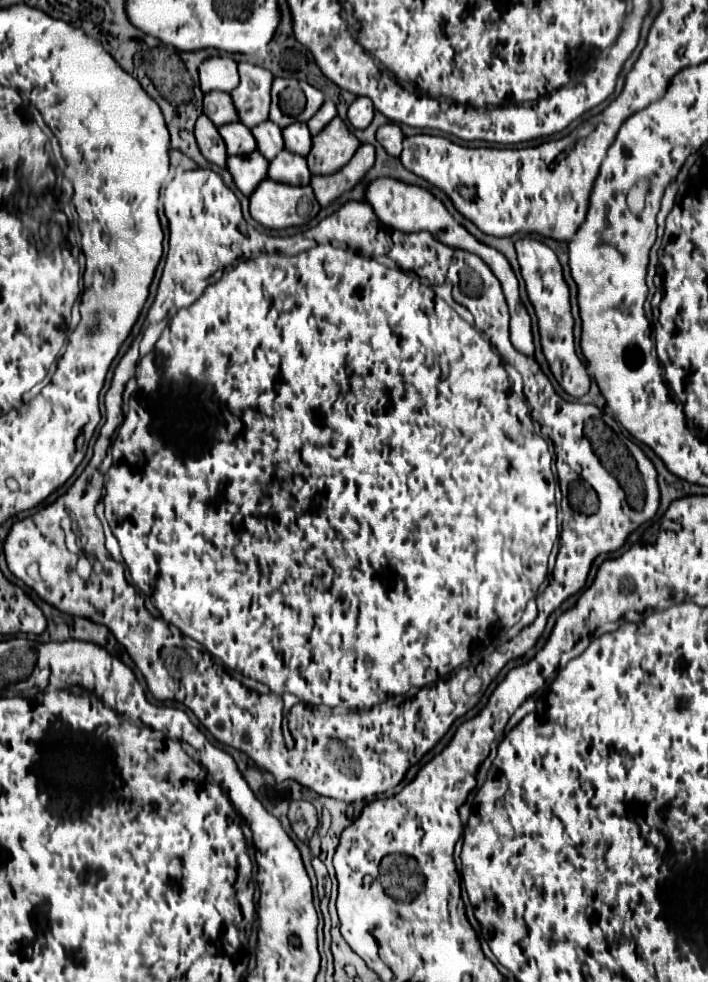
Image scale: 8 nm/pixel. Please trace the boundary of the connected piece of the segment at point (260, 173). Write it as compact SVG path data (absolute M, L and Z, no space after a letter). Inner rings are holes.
M254 151L250 155L230 157L228 171L232 173L236 187L246 197L250 197L256 191L256 187L268 177L268 161L258 151Z

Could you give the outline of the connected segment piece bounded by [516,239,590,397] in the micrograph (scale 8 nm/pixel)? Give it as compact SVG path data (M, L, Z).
M520 239L516 241L516 253L518 253L518 263L522 277L526 281L526 291L528 297L536 309L538 317L538 327L540 327L540 337L542 337L542 351L548 359L550 371L554 373L556 381L560 387L572 395L572 397L582 397L590 389L590 375L580 361L574 345L574 317L570 309L570 289L564 281L562 267L558 263L556 253L546 247L544 243L536 239Z

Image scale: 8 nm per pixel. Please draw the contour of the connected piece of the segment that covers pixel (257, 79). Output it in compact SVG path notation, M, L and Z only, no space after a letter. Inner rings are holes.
M238 63L240 85L230 93L246 127L256 127L268 119L268 103L274 75L252 63Z

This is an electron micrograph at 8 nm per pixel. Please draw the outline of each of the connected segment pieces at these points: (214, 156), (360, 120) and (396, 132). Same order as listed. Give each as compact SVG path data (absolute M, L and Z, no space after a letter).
M200 115L198 121L196 121L196 141L198 141L198 147L202 151L202 155L210 161L210 163L216 163L220 167L226 167L226 159L228 159L228 153L226 153L226 147L224 147L224 139L220 139L220 133L216 129L216 125Z
M358 97L348 109L348 119L356 129L366 129L372 117L374 117L374 107L368 97Z
M396 123L382 125L382 127L378 129L378 133L376 133L376 139L380 141L380 145L382 145L390 155L394 155L394 157L400 155L400 151L402 151L402 139L404 139L400 125L396 125Z

